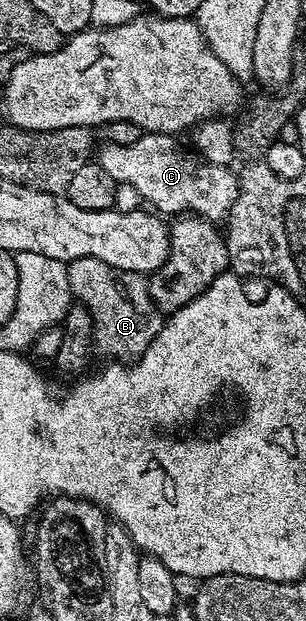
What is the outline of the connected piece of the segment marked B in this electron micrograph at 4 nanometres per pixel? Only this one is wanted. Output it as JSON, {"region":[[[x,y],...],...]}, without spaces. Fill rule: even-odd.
{"region":[[[95,257],[70,259],[67,266],[74,300],[87,308],[93,318],[96,350],[100,354],[102,351],[109,361],[136,361],[145,355],[163,326],[163,312],[151,297],[148,278],[140,271],[126,275]],[[125,279],[129,279],[129,283]]]}

